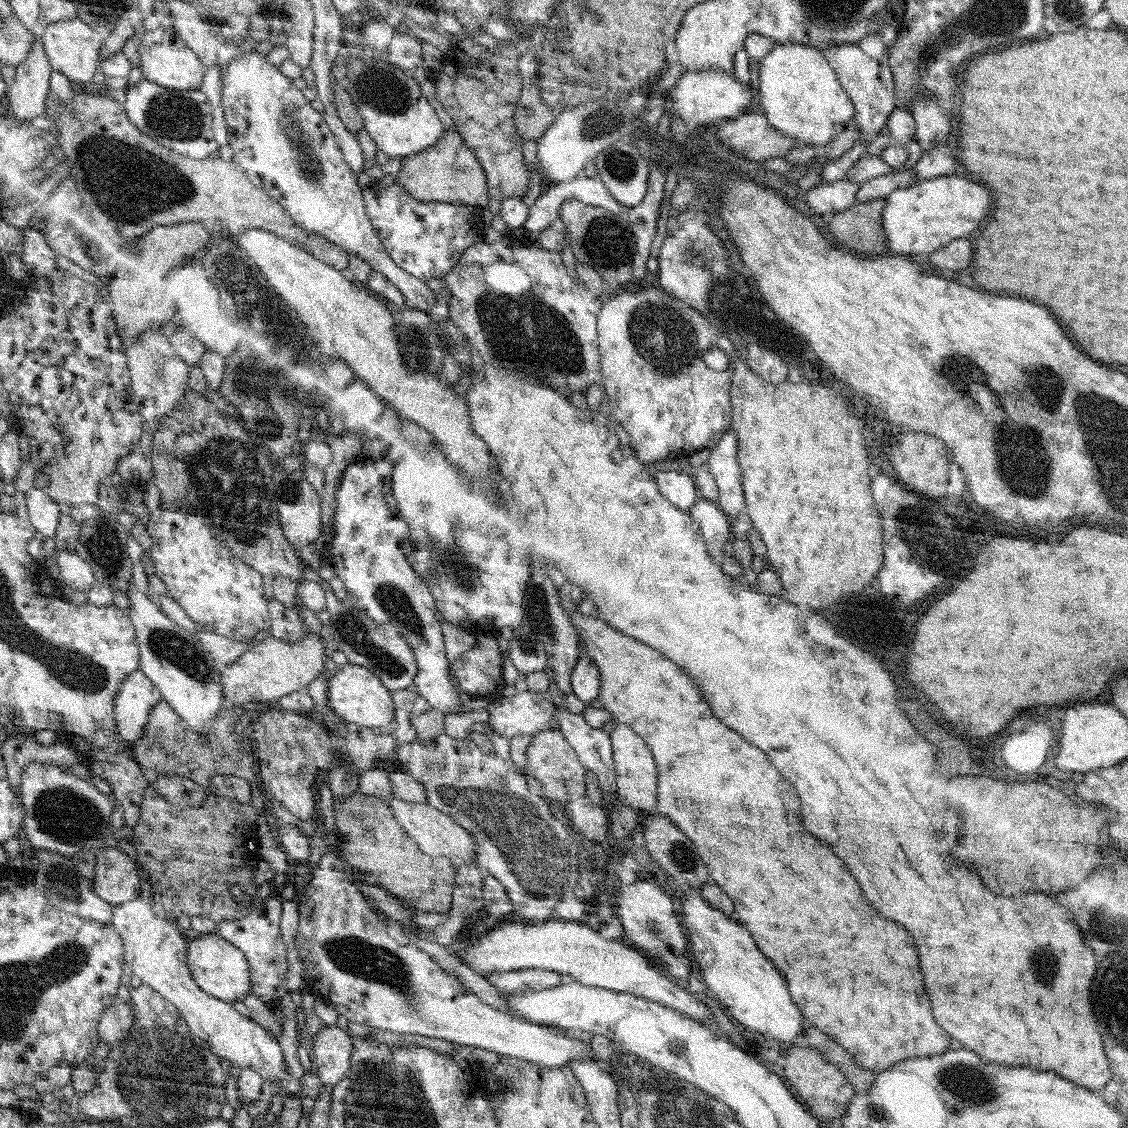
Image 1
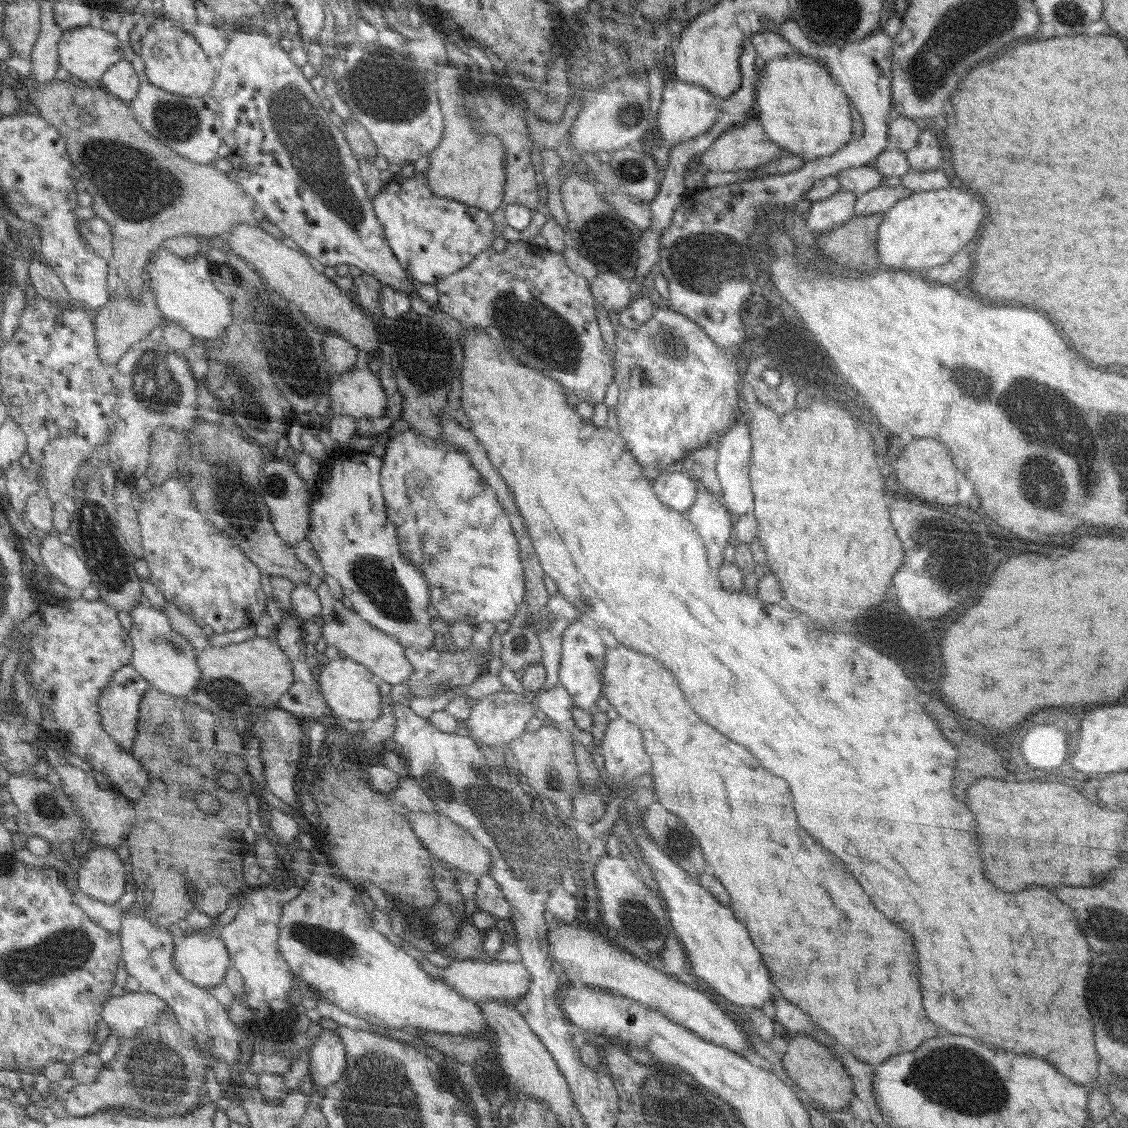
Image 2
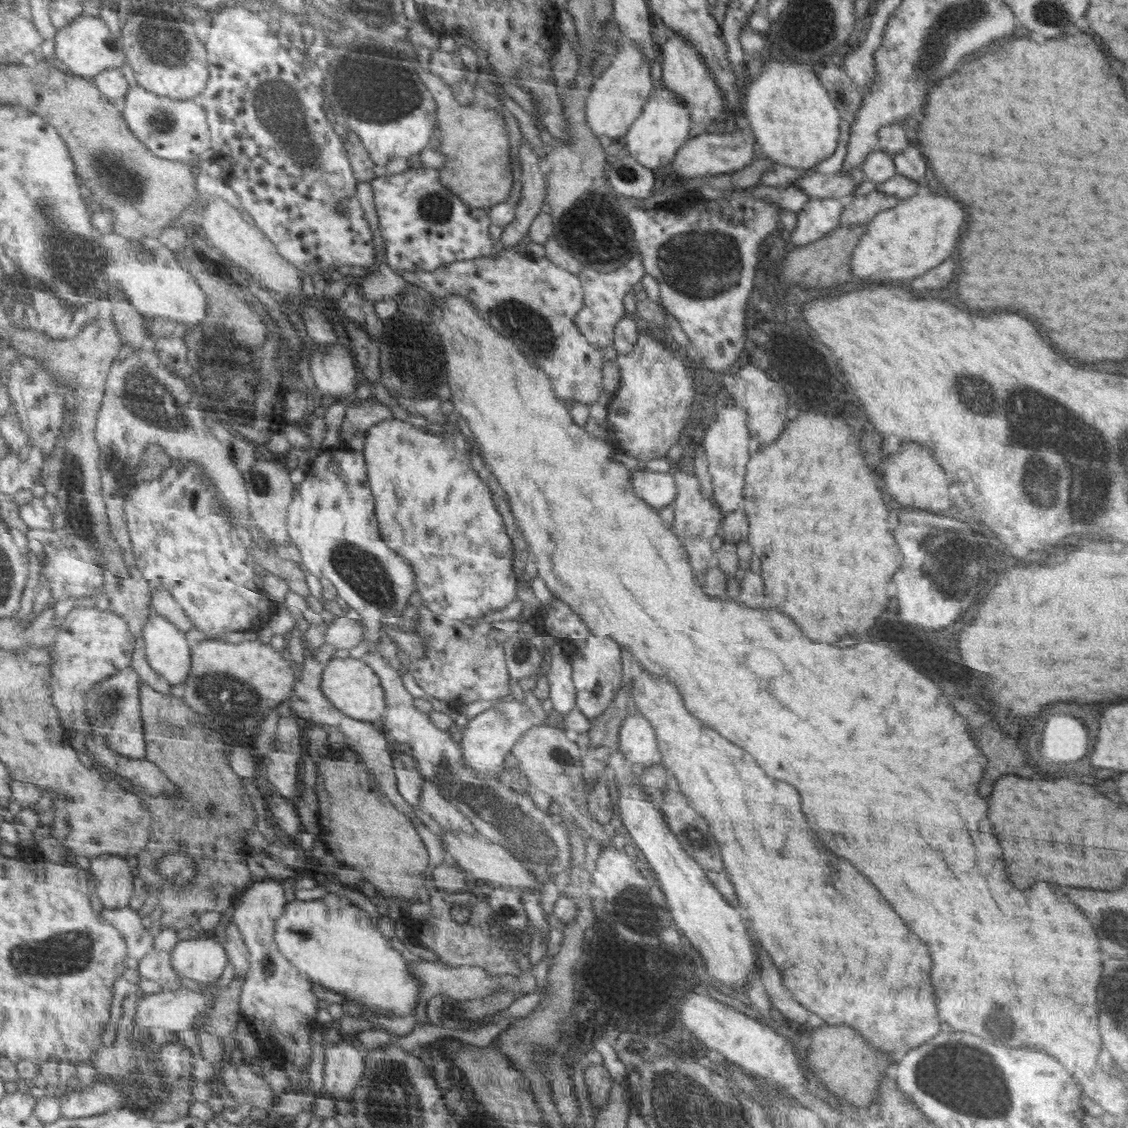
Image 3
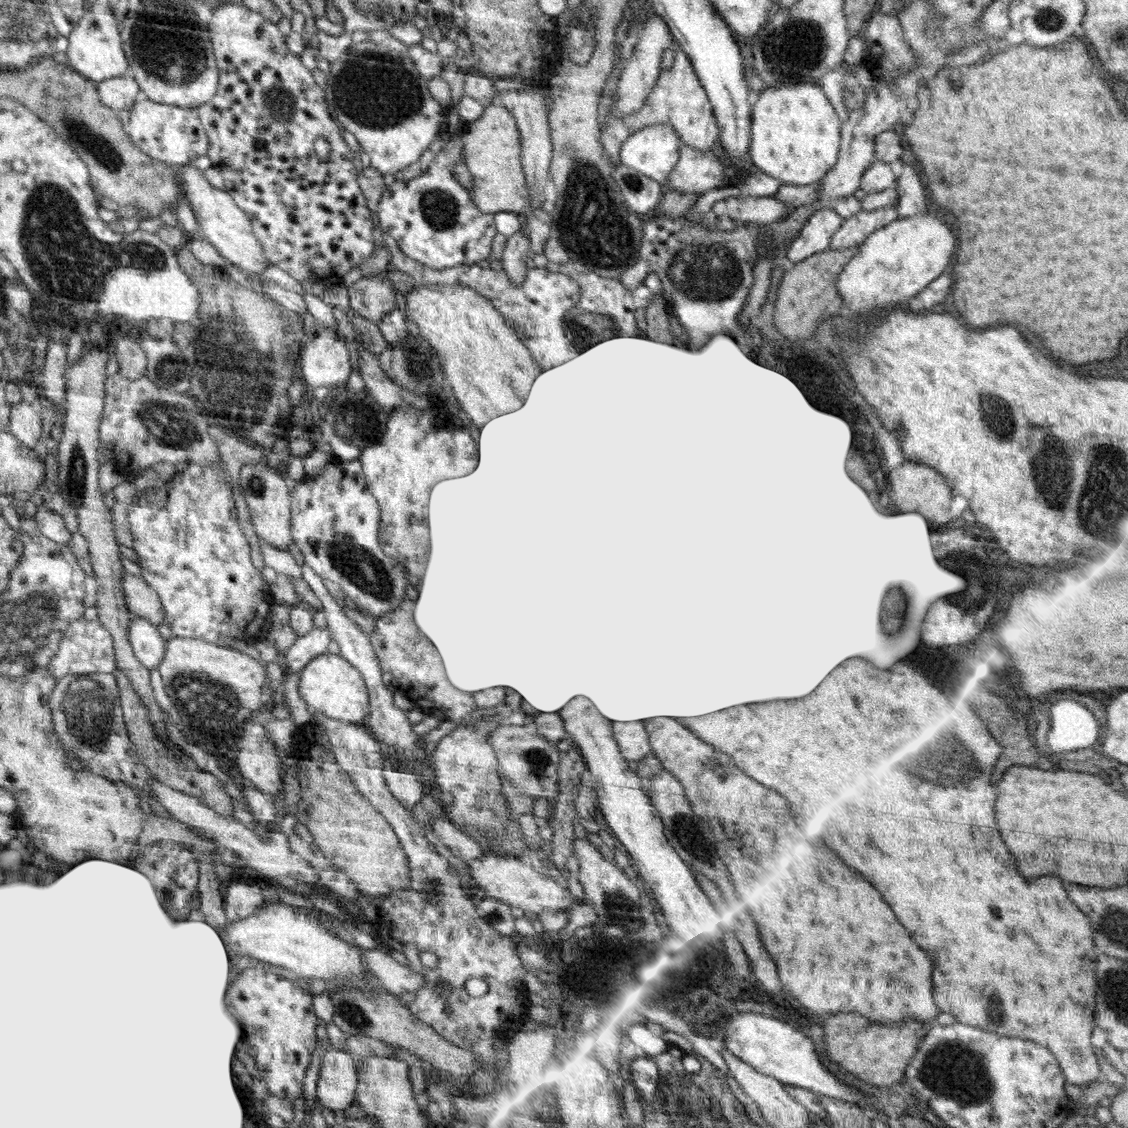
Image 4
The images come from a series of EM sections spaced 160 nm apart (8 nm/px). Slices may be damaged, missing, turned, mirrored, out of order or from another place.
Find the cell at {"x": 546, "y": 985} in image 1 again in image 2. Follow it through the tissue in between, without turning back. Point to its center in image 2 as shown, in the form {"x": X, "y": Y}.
{"x": 478, "y": 980}

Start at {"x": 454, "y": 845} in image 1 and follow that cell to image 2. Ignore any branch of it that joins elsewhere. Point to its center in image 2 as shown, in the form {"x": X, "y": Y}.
{"x": 461, "y": 851}

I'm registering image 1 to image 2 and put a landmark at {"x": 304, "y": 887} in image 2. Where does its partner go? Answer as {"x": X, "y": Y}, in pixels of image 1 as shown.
{"x": 311, "y": 891}

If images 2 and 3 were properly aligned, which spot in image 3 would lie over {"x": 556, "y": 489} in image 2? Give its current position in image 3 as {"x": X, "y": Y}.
{"x": 547, "y": 488}

